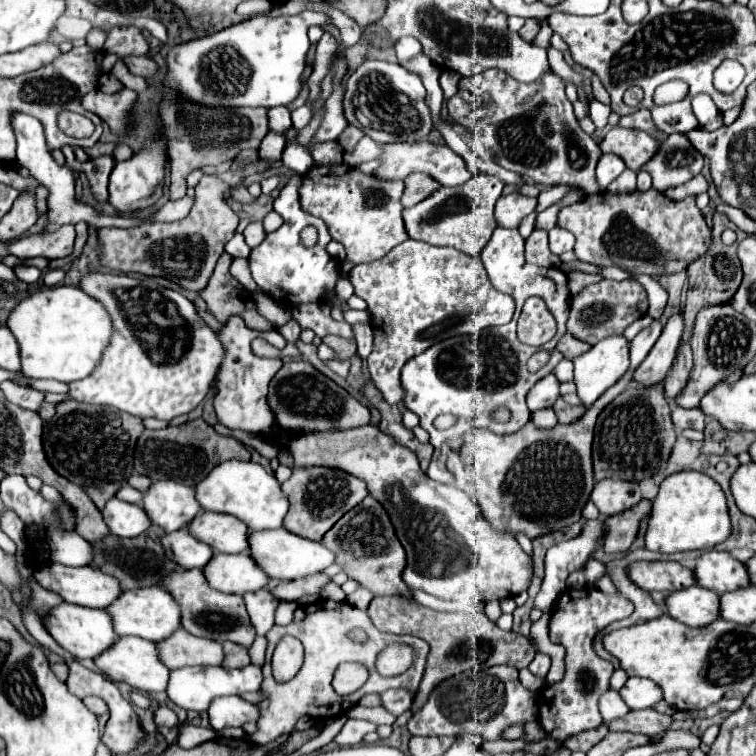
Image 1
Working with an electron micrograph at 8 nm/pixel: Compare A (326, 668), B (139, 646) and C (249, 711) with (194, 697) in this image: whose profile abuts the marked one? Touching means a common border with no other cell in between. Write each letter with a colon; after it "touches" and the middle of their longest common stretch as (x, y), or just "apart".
A: touches (262, 678)
B: touches (167, 682)
C: touches (221, 696)

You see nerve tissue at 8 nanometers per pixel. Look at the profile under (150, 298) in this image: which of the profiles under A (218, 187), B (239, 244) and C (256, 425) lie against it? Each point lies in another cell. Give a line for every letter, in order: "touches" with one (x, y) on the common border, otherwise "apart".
A: touches (129, 274)
B: apart
C: touches (222, 357)

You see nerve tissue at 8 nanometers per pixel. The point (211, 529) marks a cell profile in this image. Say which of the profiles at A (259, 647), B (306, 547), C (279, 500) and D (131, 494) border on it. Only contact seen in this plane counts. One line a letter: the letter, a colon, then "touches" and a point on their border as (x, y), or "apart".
A: apart
B: touches (247, 541)
C: touches (228, 514)
D: apart

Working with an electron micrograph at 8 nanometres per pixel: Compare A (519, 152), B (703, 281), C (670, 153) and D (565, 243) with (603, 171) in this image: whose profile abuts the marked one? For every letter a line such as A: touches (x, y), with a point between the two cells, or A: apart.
A: touches (595, 174)
B: apart
C: apart
D: apart

